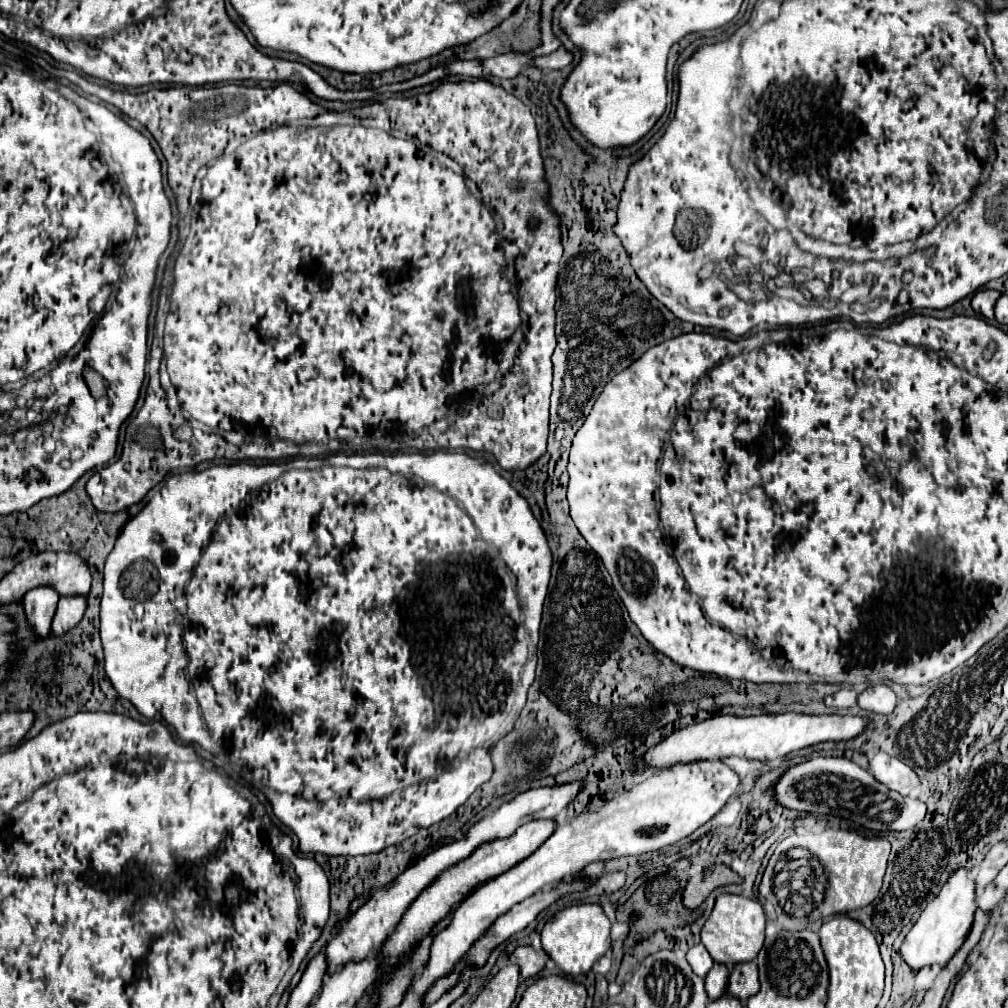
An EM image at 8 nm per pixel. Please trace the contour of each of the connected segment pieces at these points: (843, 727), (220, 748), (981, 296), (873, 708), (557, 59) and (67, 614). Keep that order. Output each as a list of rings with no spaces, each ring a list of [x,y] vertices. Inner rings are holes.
[[[763,714],[763,716],[715,716],[705,722],[681,728],[673,732],[669,738],[659,742],[651,748],[643,758],[653,768],[665,768],[675,762],[689,762],[689,760],[709,760],[721,756],[739,756],[749,760],[777,760],[785,758],[793,750],[827,742],[827,740],[849,740],[863,732],[867,718],[859,716],[807,716],[807,714]],[[679,744],[683,744],[683,754],[679,754]]]
[[[439,449],[432,454],[373,452],[348,455],[337,452],[320,458],[298,457],[262,464],[255,464],[254,461],[223,462],[201,472],[167,476],[163,486],[153,494],[145,508],[121,530],[115,548],[105,562],[105,592],[101,598],[101,642],[105,650],[105,672],[119,696],[129,700],[139,714],[145,718],[161,716],[177,730],[183,742],[199,744],[205,750],[209,750],[211,744],[215,756],[225,756],[233,766],[247,768],[251,786],[263,790],[273,814],[299,838],[299,850],[303,854],[377,854],[417,834],[421,828],[429,828],[449,818],[481,784],[491,778],[493,764],[489,760],[489,748],[513,730],[515,720],[525,706],[529,686],[535,680],[537,632],[543,602],[547,598],[551,566],[553,556],[545,530],[533,516],[527,500],[501,474],[495,472],[493,464],[483,458]],[[265,696],[279,696],[279,710],[255,710],[255,700],[263,700]]]
[[[981,290],[981,292],[977,292],[973,296],[971,306],[973,306],[973,310],[977,314],[985,316],[987,320],[993,320],[995,318],[993,316],[993,308],[995,308],[995,302],[999,300],[999,296],[1001,296],[1001,292],[997,292],[997,290]]]
[[[879,684],[859,694],[859,706],[867,712],[891,714],[897,706],[897,694],[887,684]]]
[[[559,48],[559,50],[555,50],[553,54],[549,54],[549,56],[539,56],[539,58],[535,58],[535,66],[537,68],[541,68],[541,70],[561,70],[561,68],[565,68],[565,66],[569,66],[573,62],[573,54],[567,50],[567,48]]]
[[[63,596],[59,600],[53,618],[53,626],[51,626],[53,634],[63,636],[67,630],[75,628],[81,622],[85,610],[87,610],[87,596]]]

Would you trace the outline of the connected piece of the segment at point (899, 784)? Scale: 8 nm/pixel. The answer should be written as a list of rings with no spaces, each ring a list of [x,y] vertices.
[[[879,752],[869,760],[869,770],[873,772],[875,780],[881,780],[881,784],[903,796],[909,794],[909,790],[919,782],[917,774],[907,764],[885,752]]]

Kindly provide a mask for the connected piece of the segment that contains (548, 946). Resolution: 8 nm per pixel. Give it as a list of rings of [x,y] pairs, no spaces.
[[[577,904],[557,912],[541,932],[541,944],[551,960],[561,968],[567,976],[581,976],[587,974],[593,964],[607,954],[611,948],[611,934],[609,934],[609,918],[605,916],[599,904]]]

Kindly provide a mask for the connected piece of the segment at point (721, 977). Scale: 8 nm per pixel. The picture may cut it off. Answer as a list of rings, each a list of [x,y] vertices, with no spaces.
[[[713,964],[713,968],[705,976],[705,990],[711,1000],[717,1000],[727,992],[727,976],[729,976],[729,970],[725,964]]]

